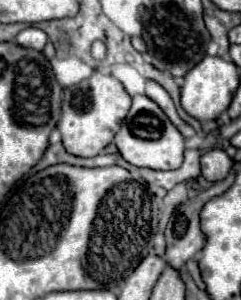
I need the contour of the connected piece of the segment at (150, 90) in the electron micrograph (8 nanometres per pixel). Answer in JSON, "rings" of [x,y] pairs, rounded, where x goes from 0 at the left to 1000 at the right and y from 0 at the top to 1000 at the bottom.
{"rings":[[[606,273],[606,320],[614,320],[622,333],[639,333],[639,340],[672,360],[672,373],[705,393],[705,407],[747,433],[747,447],[755,447],[763,460],[788,460],[788,453],[813,447],[805,427],[780,420],[780,413],[739,387],[714,327],[689,313],[689,300],[680,300],[664,280],[647,280],[647,273]]]}

